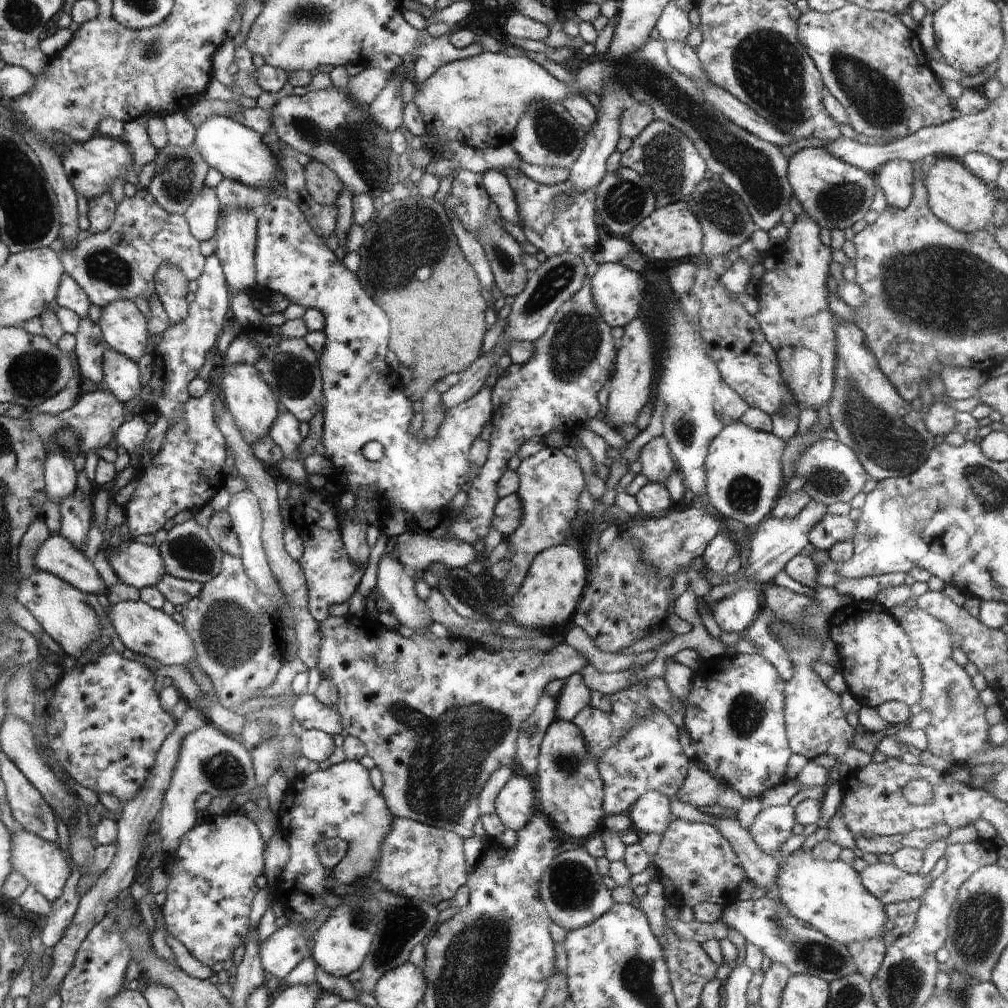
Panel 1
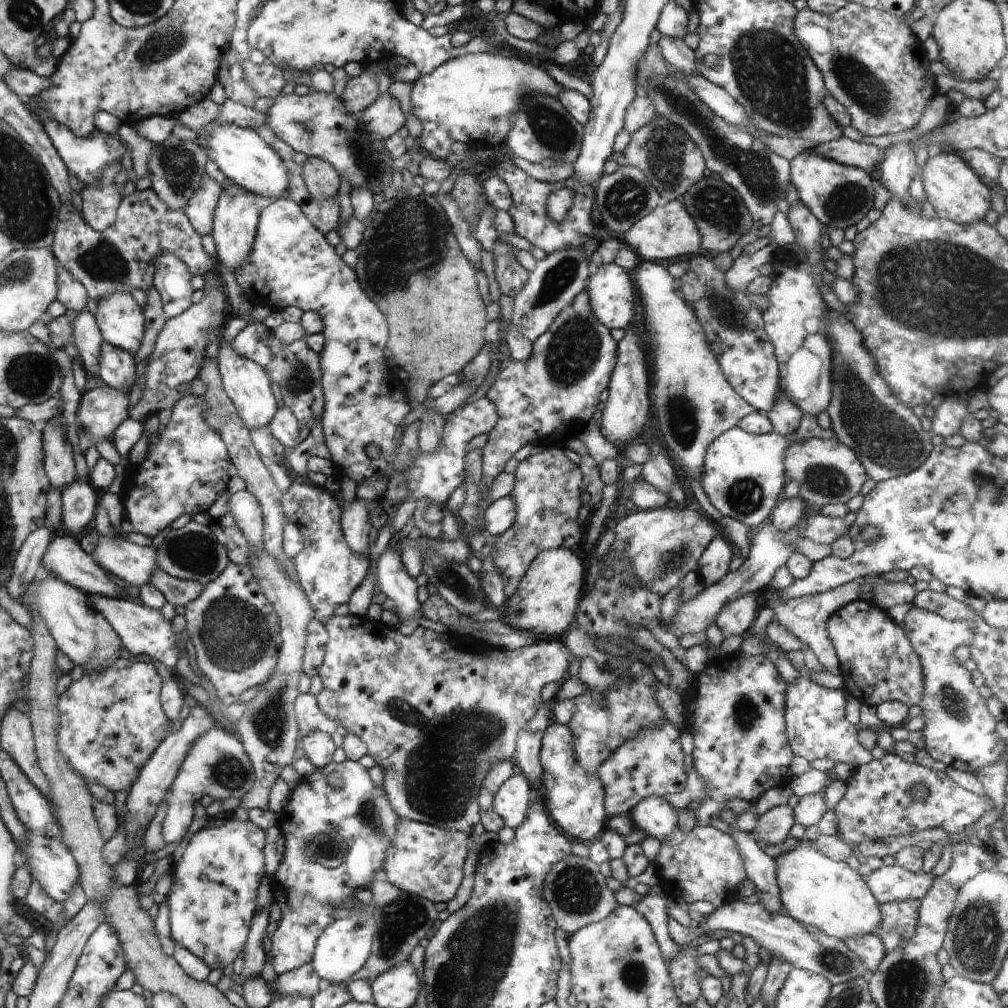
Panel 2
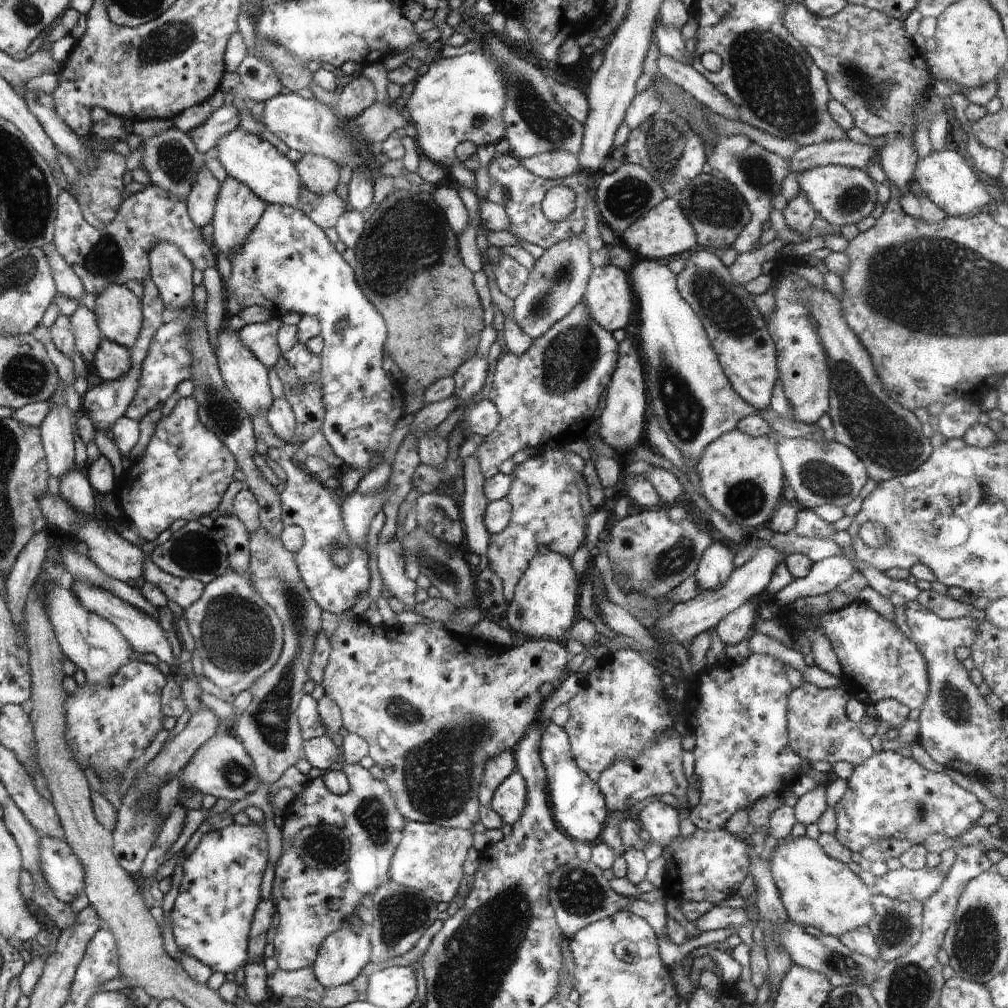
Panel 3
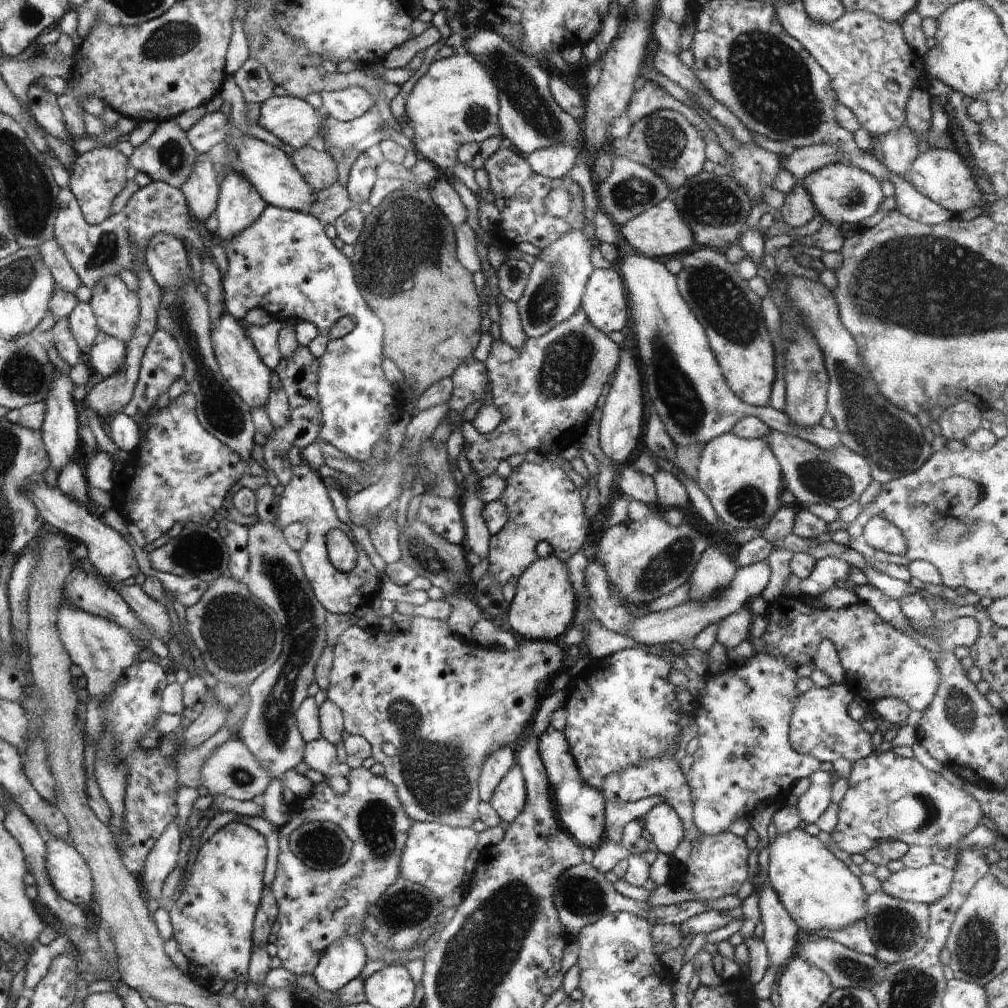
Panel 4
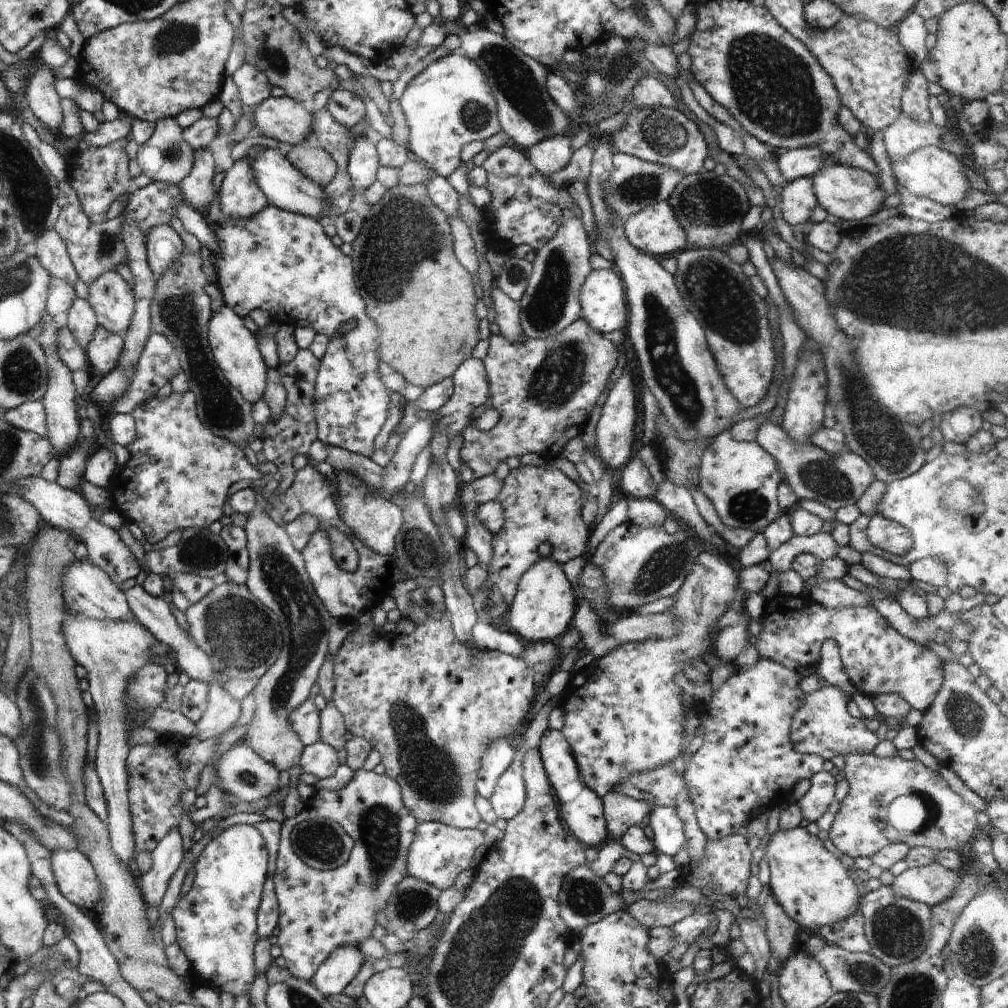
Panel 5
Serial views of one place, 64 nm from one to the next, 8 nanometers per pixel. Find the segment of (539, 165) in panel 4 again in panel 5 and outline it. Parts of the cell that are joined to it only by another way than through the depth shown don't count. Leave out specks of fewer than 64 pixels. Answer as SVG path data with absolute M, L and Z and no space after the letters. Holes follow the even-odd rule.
M560 135L536 143L525 150L528 160L544 177L550 177L554 172L562 170L569 164L572 156L571 136Z

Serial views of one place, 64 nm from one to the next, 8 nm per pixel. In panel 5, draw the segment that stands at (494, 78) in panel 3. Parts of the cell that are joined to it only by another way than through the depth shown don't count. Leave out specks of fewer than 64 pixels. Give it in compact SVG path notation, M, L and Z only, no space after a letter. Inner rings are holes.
M450 53L433 63L415 76L399 99L400 108L408 122L408 148L436 175L448 178L460 163L460 152L465 144L472 141L485 141L501 131L497 117L497 104L490 92L486 77L478 65L467 56Z

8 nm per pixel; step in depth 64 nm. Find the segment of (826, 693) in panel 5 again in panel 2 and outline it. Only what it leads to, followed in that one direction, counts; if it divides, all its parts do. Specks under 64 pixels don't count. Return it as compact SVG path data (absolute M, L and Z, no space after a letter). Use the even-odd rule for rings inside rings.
M807 675L799 676L786 689L785 733L794 755L812 762L817 758L828 758L832 762L846 762L855 769L872 760L871 750L858 740L859 726L846 719L844 689L829 689L810 681Z

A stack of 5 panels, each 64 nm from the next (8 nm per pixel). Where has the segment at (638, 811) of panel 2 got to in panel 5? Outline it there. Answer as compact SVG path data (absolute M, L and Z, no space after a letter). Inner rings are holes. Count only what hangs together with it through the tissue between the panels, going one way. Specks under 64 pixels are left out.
M674 807L652 808L645 824L652 828L653 844L657 853L674 856L686 848L687 838L684 823Z

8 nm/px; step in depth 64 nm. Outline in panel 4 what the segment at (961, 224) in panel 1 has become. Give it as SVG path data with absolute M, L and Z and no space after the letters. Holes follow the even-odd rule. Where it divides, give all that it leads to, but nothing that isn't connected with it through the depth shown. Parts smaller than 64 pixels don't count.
M930 146L914 157L903 174L903 178L910 183L916 192L929 198L932 202L937 202L958 216L968 208L976 206L976 202L980 200L982 191L977 188L973 176L974 172L974 169L964 165L964 159L958 152L942 149L940 146Z

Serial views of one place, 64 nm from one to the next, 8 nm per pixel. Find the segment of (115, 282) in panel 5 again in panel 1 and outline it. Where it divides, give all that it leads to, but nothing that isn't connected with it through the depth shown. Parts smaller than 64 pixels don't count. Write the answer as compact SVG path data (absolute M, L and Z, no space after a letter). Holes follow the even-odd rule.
M120 299L107 304L98 319L108 347L125 354L138 364L147 357L149 321L133 300Z

